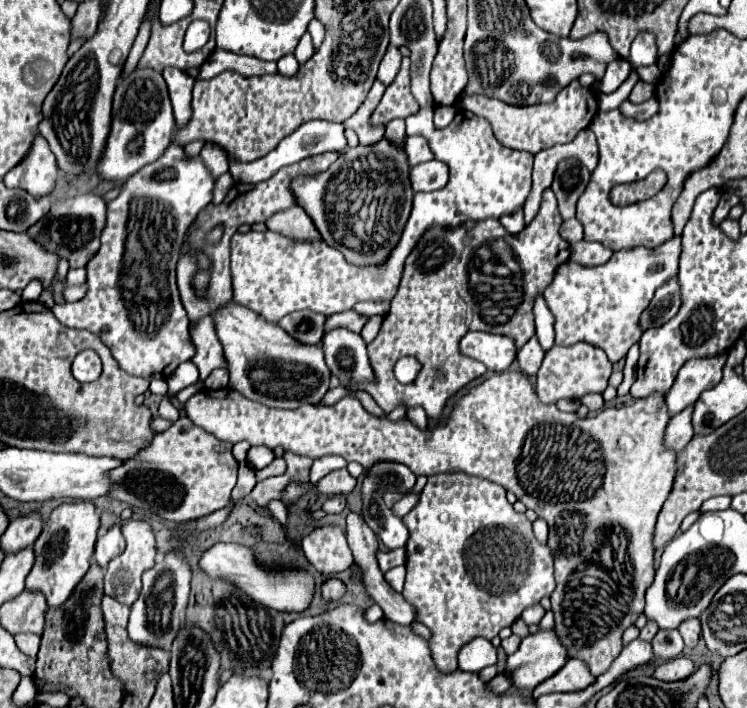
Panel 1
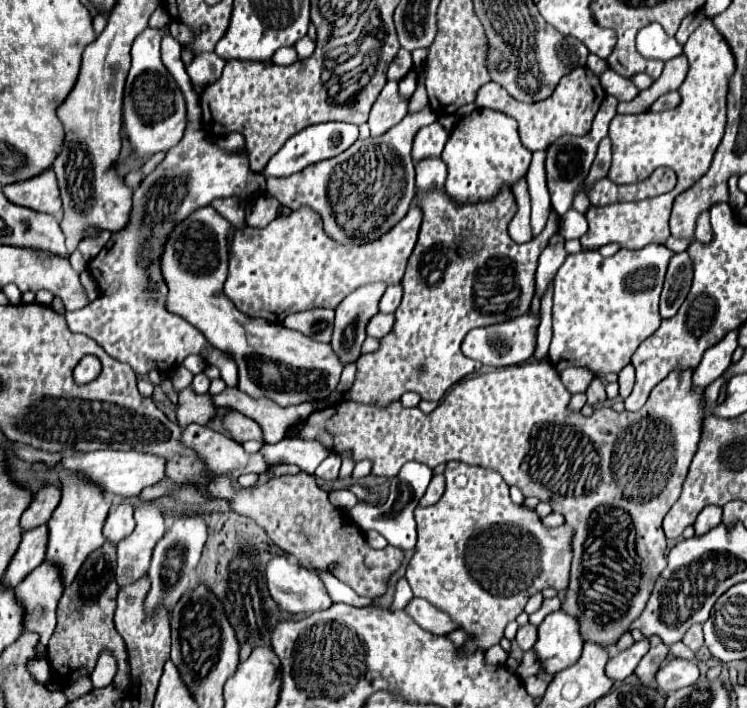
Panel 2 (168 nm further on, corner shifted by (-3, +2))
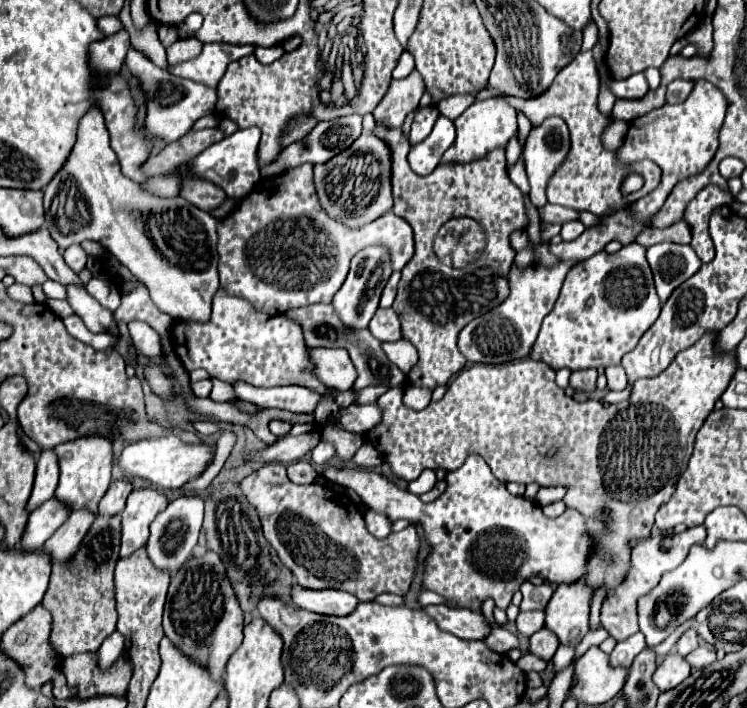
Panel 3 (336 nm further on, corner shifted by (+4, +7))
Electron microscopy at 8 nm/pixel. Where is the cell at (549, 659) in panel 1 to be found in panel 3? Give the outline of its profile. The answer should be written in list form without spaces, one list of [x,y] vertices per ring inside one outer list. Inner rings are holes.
[[[582,581],[560,585],[548,601],[544,613],[544,627],[552,631],[560,645],[576,647],[588,633],[592,591]]]

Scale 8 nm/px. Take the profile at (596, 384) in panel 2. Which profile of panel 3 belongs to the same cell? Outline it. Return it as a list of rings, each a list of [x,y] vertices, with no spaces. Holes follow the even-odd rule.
[[[582,369],[582,371],[574,371],[570,377],[570,385],[576,391],[594,391],[596,389],[596,369]]]

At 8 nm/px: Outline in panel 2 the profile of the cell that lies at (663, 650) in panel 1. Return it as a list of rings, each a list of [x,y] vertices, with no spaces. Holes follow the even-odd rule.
[[[675,642],[675,644],[671,644],[671,646],[669,646],[669,652],[671,652],[671,656],[675,656],[675,658],[695,660],[695,654],[693,654],[687,646],[683,646],[683,642]]]

